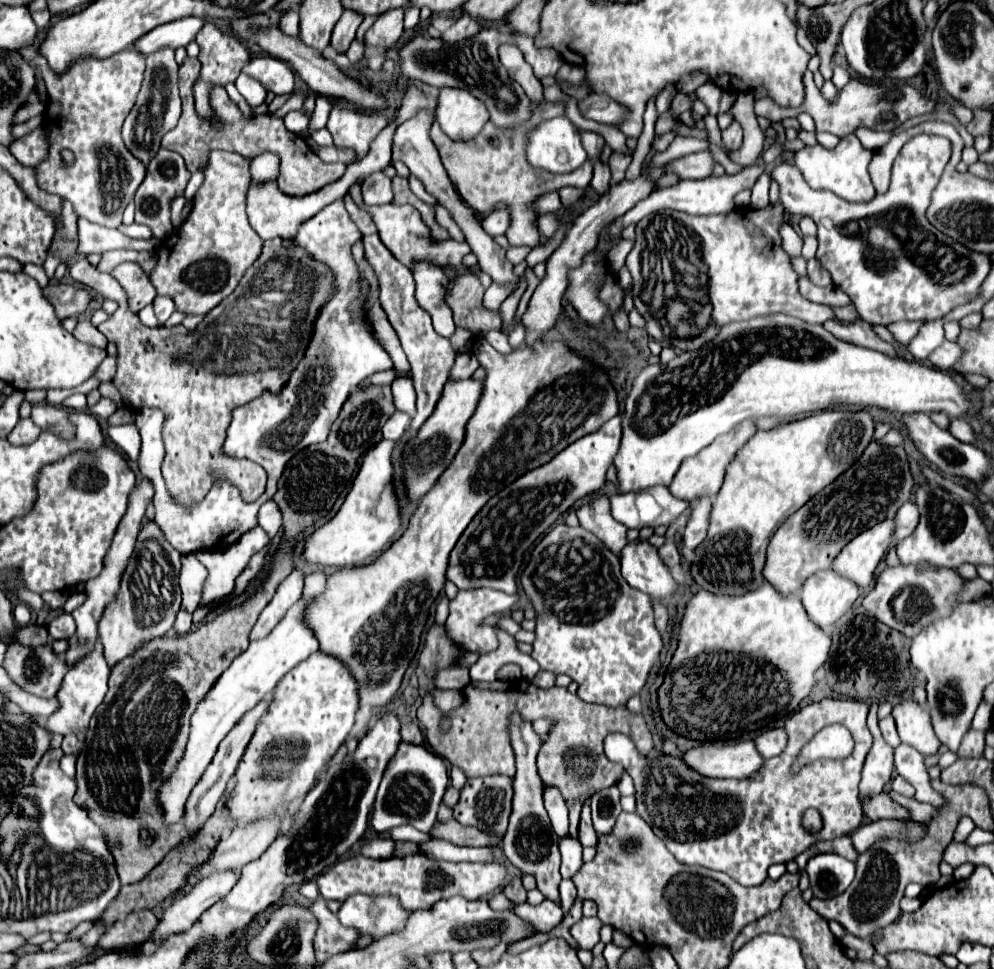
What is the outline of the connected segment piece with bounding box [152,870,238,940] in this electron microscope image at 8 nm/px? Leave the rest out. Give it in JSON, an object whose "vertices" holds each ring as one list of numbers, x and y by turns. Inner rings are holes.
{"vertices":[[234,870,214,872,200,880,188,894,176,896,174,902,164,910,160,928,152,934,152,938,162,940,164,936,188,930,200,918,200,914,224,898,236,886,236,882,238,874]]}

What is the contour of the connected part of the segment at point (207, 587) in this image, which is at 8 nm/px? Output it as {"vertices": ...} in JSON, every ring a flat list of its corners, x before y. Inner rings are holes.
{"vertices":[[256,526,250,532,246,532,228,550,200,550,200,552,196,552,194,556,208,570,208,578,204,584,204,596,202,596,200,604,208,604,222,596,228,596,232,592,230,580,238,576,238,570,242,570,248,564,250,556,256,550,262,550,266,546,266,542,268,542,268,534,260,526]]}

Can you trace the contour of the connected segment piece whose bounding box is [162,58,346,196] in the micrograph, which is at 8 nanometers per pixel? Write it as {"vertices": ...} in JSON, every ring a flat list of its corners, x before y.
{"vertices":[[186,58,184,64,180,66,180,72,178,72,178,88,180,88,180,98,182,98,182,116,178,120,178,126,174,130,170,130,164,138,162,138,162,146,164,148,170,148,170,150,176,150,184,162,186,162,186,168,190,172,196,172,198,168,204,168,204,164,208,162,208,152,212,150,228,150,228,152,238,152,242,154,244,158,254,158,258,156,260,152,264,150,272,150,280,156,280,176,278,176,278,188,282,192,288,192,292,196,304,196,304,194,310,194,310,192,316,192,320,190,322,186,326,184,332,184,336,182,346,166,344,164,328,164,328,162,322,162,306,144,304,138,292,134,282,118,278,116,272,116,272,114,260,114,260,116,254,116,254,118,248,118,242,114,242,110,238,108,238,104,234,104,230,100,230,96,226,94,224,88,220,86,214,86,214,98,210,100,210,106,212,106,212,114,216,120,222,122,222,128,214,128,214,124,208,120,208,118,200,118,196,114,196,106,194,106,194,84,198,82,200,78,200,62,194,58]]}

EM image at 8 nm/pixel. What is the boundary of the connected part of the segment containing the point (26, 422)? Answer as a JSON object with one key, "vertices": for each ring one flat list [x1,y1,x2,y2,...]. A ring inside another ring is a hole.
{"vertices":[[24,418,24,420,20,420,20,422,14,426,14,430,10,432,8,440,10,440,12,444,16,444,16,446,18,446,18,444,32,444,40,432,42,432,42,428,36,426,36,424,32,422,32,418]]}

